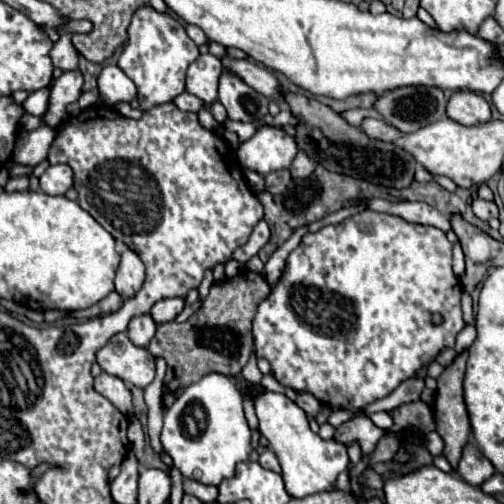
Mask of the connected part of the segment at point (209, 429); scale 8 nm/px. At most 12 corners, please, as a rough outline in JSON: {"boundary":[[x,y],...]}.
{"boundary":[[223,374],[165,412],[163,448],[219,486],[247,460],[243,396]]}

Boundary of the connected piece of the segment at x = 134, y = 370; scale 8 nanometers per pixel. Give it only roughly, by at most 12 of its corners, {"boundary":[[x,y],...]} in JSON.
{"boundary":[[125,332],[97,352],[97,364],[125,384],[147,388],[155,358]]}

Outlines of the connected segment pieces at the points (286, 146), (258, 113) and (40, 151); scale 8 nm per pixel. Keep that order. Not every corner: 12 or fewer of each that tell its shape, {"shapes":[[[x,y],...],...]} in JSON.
{"shapes":[[[265,126],[239,148],[241,164],[263,176],[289,168],[295,138]],[[227,70],[219,102],[231,120],[259,120],[269,100]],[[49,126],[23,132],[13,162],[37,166],[47,158],[55,138]]]}

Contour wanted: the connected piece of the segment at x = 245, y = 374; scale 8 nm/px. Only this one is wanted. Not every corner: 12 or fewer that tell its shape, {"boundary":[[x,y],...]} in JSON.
{"boundary":[[253,351],[240,376],[249,382],[261,382],[263,375],[257,367]]}

